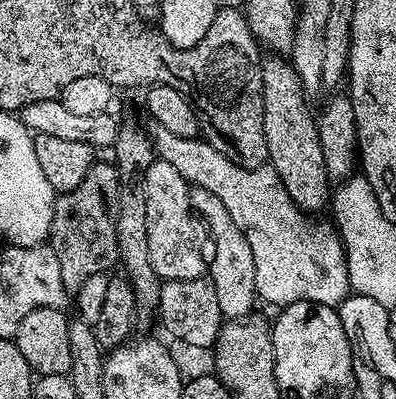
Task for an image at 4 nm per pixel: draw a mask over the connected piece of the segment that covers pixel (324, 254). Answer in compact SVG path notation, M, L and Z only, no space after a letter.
M156 126L150 134L157 158L174 164L184 179L196 188L214 192L250 240L254 252L254 284L261 303L283 308L295 302L317 302L321 306L339 307L352 290L344 242L331 225L319 226L294 204L271 165L248 170L234 164L218 148L199 137L183 138Z

